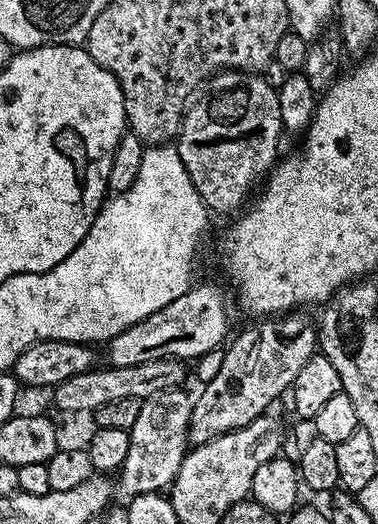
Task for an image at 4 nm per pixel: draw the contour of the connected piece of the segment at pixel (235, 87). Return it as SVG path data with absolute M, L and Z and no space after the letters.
M225 69L215 74L207 82L203 92L185 108L184 117L180 120L180 132L174 144L182 159L182 167L186 167L186 175L190 175L190 183L194 183L194 191L198 191L198 195L204 200L204 208L213 214L239 214L253 196L254 190L275 166L278 160L276 152L280 149L280 133L285 132L276 90L259 72Z

